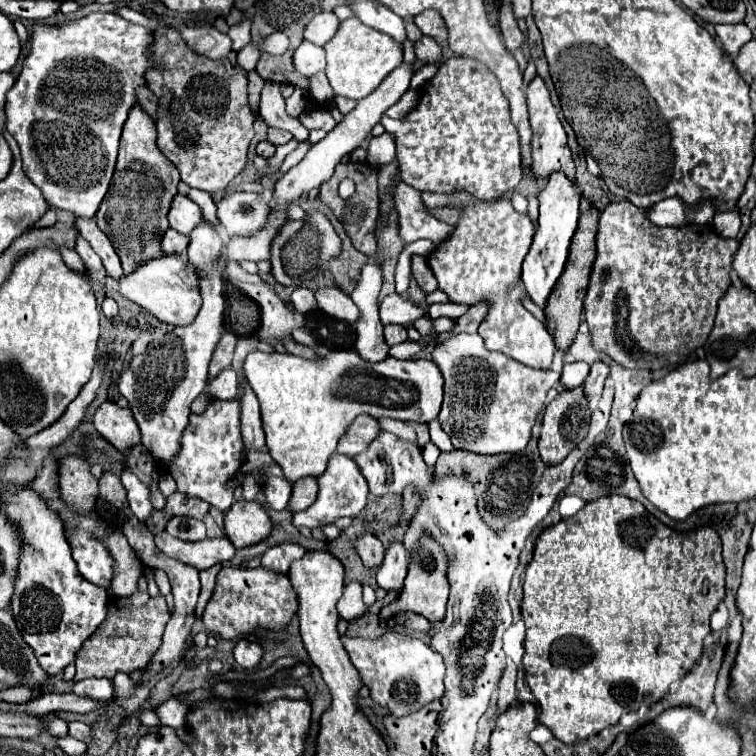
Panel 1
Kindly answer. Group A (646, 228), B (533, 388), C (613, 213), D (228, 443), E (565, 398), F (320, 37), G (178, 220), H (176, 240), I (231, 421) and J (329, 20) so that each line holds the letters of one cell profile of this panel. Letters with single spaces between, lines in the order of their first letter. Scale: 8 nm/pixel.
A C
B
D I
E
F J
G
H

